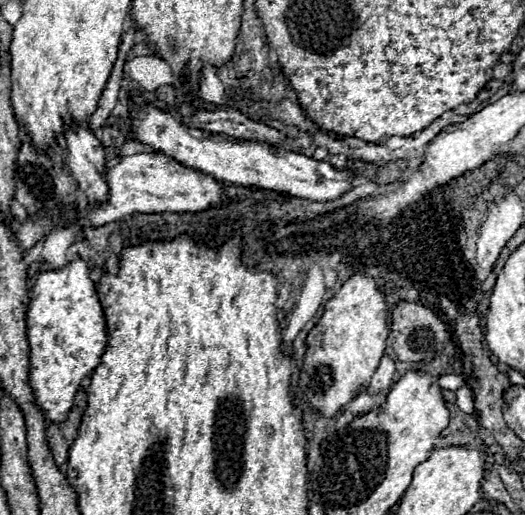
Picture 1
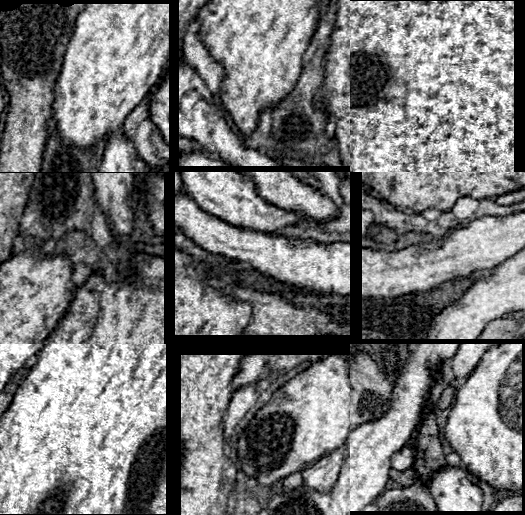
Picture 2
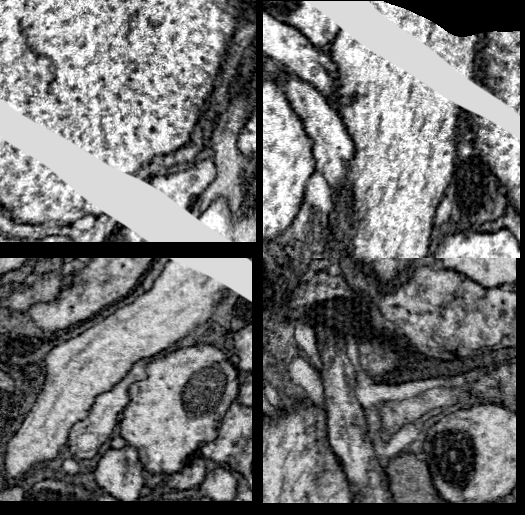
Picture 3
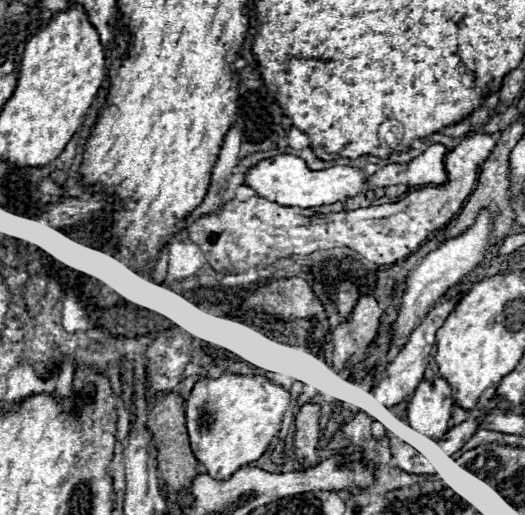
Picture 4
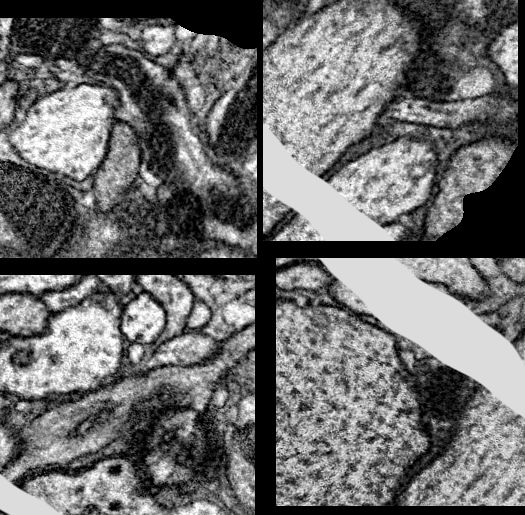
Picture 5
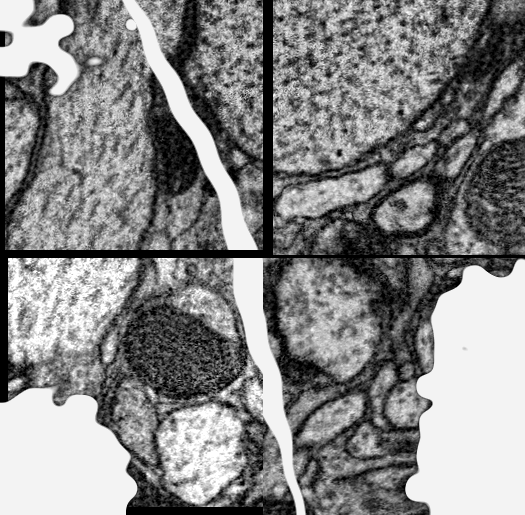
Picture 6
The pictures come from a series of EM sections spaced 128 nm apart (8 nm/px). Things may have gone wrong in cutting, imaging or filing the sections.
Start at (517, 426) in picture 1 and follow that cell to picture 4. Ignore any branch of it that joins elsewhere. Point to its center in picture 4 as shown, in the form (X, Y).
(429, 410)

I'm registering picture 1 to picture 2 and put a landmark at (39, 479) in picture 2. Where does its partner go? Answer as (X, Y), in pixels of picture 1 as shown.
(122, 509)

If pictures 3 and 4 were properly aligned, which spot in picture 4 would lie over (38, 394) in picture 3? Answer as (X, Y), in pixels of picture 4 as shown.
(362, 328)

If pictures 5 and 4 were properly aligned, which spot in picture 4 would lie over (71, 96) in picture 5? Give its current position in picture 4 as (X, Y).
(240, 464)

